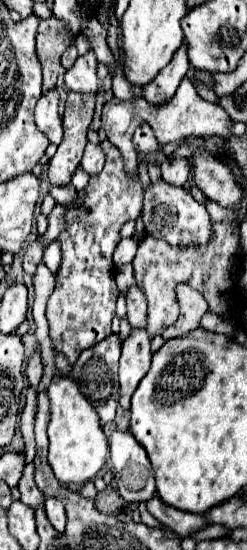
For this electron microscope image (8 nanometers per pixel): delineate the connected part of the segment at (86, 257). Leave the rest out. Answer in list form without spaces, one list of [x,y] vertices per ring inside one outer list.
[[[105,140],[101,142],[101,148],[105,152],[105,168],[97,174],[91,176],[89,184],[85,190],[77,192],[77,200],[73,206],[67,208],[65,212],[65,230],[57,236],[57,242],[61,244],[61,266],[55,272],[55,290],[49,296],[47,302],[47,320],[51,328],[51,340],[53,348],[61,352],[69,362],[77,362],[77,356],[85,348],[93,348],[93,344],[99,344],[105,340],[105,336],[111,334],[111,320],[115,316],[115,302],[119,298],[117,286],[115,286],[115,264],[113,264],[113,250],[121,242],[121,228],[129,220],[137,220],[141,216],[141,200],[143,200],[143,188],[139,176],[129,178],[125,170],[125,160],[117,148]]]

